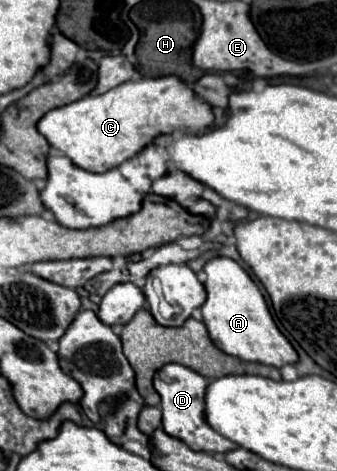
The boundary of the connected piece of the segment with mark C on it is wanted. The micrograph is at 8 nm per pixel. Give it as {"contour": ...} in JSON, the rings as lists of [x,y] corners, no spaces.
{"contour":[[[169,75],[125,81],[103,95],[85,95],[69,105],[51,109],[39,119],[37,131],[53,149],[67,155],[77,167],[93,173],[105,173],[141,153],[159,133],[189,133],[205,129],[211,123],[211,107],[201,103],[191,87]]]}

